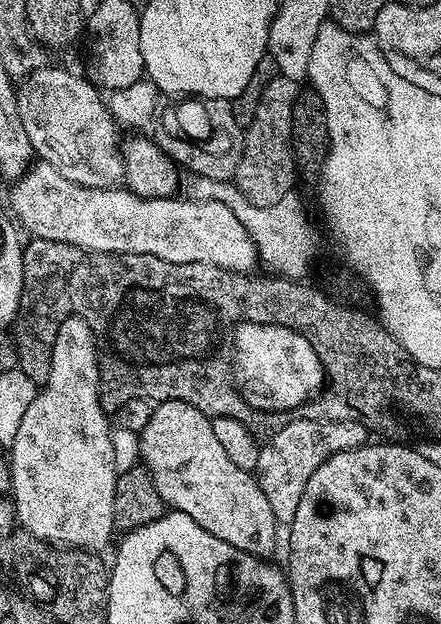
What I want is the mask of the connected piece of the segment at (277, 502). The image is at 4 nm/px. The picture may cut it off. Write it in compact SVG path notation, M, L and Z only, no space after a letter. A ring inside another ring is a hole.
M294 417L286 429L274 433L274 437L261 446L258 465L254 472L270 509L274 509L277 524L291 525L294 513L298 513L298 501L306 489L306 481L334 453L353 451L355 447L365 446L370 439L369 428L363 422L351 417L346 419L305 419Z

